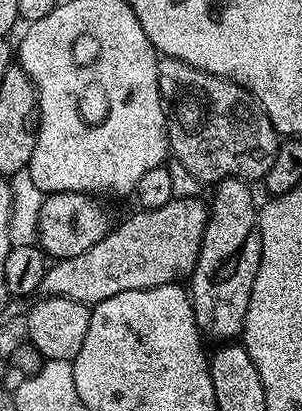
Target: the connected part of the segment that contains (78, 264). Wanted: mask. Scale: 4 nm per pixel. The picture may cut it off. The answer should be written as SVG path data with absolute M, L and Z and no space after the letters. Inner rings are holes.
M201 196L175 197L173 201L164 203L164 207L139 208L138 213L132 214L127 221L122 221L119 225L117 222L104 235L104 239L96 243L96 247L88 247L88 251L83 251L81 255L72 255L72 259L54 261L47 268L44 283L40 283L38 293L42 297L67 297L93 307L104 299L112 299L112 295L120 295L120 291L151 289L185 282L196 267L198 248L202 246L204 231L210 218L207 202L202 200Z

